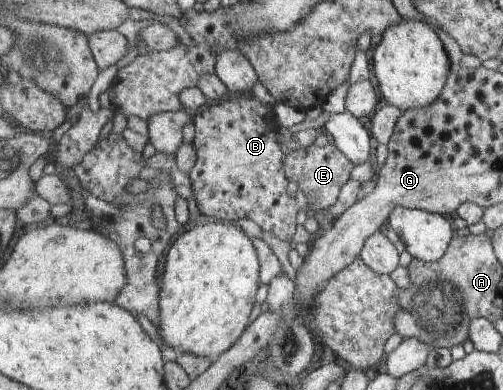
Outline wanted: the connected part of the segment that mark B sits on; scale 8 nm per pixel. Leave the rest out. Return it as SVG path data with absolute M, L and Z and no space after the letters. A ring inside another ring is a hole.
M252 92L231 95L223 101L210 102L199 112L194 113L195 138L193 146L197 154L196 166L189 174L198 210L221 221L251 219L263 230L272 232L285 243L293 242L297 230L297 214L300 209L297 200L287 194L289 180L283 165L283 152L277 142L277 134L271 122L265 118L263 110L271 110L262 104Z

